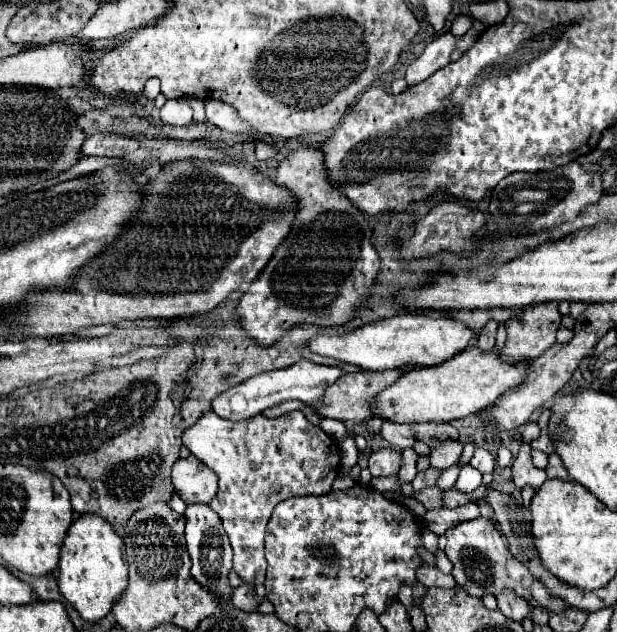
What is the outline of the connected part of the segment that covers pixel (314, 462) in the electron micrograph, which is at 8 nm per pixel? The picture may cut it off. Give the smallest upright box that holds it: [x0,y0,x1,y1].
[184,410,340,584]

